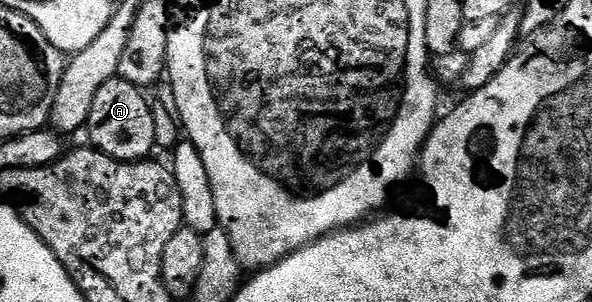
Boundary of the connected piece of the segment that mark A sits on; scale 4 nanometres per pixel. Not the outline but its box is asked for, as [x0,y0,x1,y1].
[85,76,155,162]

